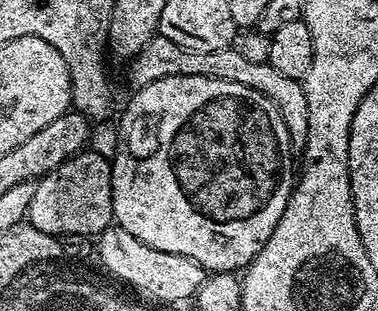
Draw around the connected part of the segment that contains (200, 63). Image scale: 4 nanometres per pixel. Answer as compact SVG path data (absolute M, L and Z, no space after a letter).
M159 33L152 36L147 47L131 60L132 79L136 85L162 81L162 77L167 75L185 75L186 77L210 77L211 79L221 79L222 81L234 81L238 85L246 85L262 97L266 97L278 109L278 117L288 128L300 125L302 117L308 117L308 106L306 105L306 93L304 84L294 77L285 77L274 69L274 65L262 61L250 61L247 57L242 57L242 53L235 46L217 51L195 51L186 49L182 45L174 45Z

